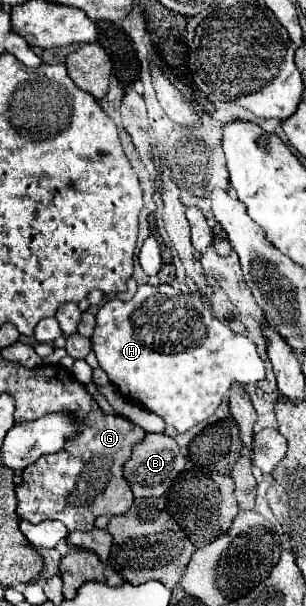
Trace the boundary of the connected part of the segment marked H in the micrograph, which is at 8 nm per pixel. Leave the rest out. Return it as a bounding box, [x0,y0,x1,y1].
[91,284,265,434]

